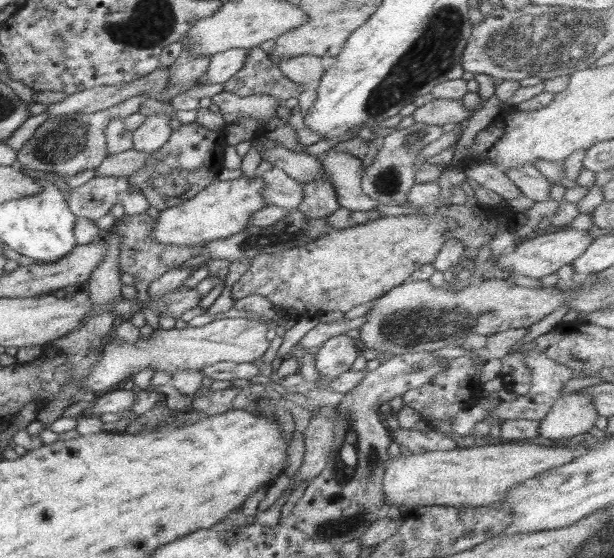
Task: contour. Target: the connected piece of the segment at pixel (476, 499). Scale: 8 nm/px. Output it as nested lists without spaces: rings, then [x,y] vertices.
[[[528,441],[473,446],[454,450],[435,450],[410,456],[393,457],[387,460],[383,476],[385,504],[402,506],[404,511],[416,506],[458,506],[494,505],[509,488],[534,478],[546,470],[572,462],[578,454],[586,451],[583,447],[550,448]]]

